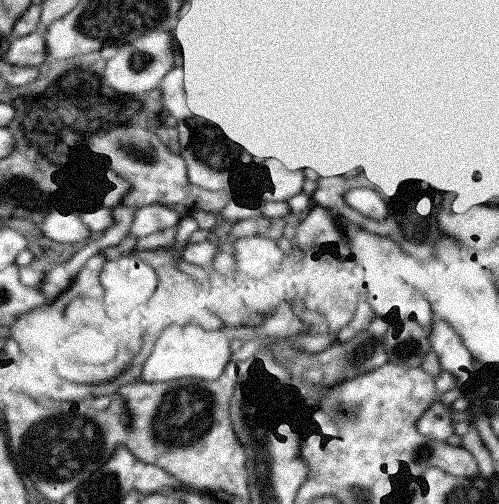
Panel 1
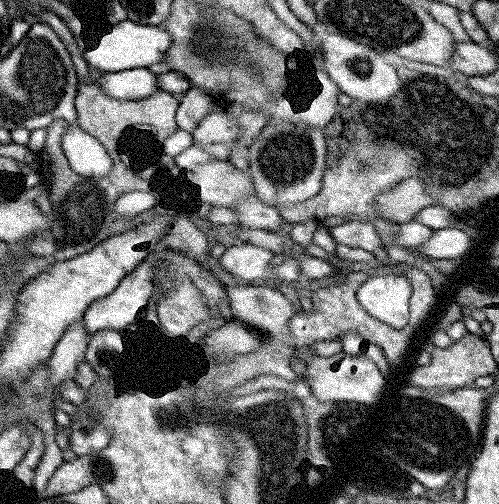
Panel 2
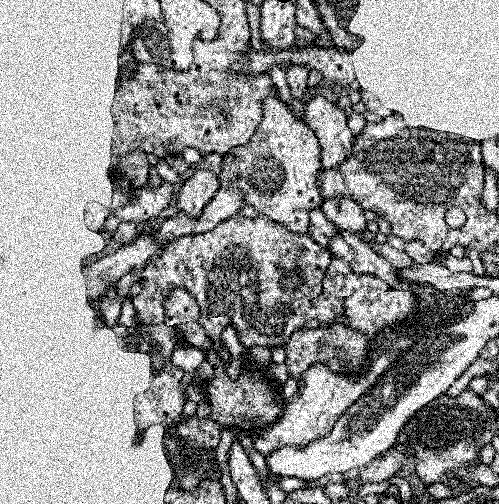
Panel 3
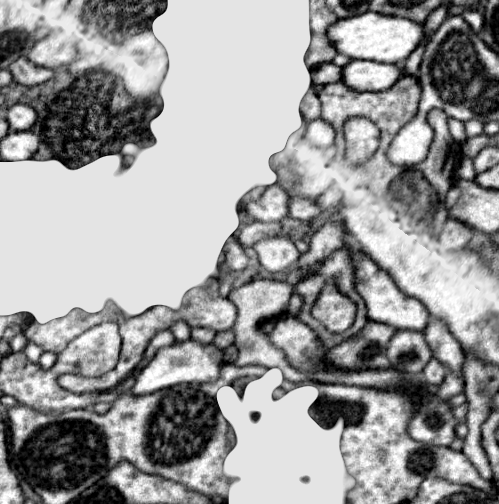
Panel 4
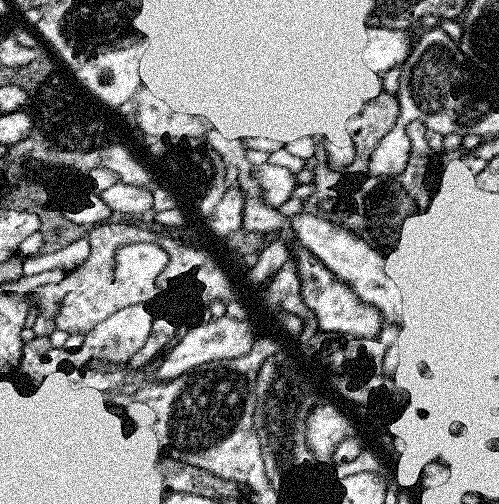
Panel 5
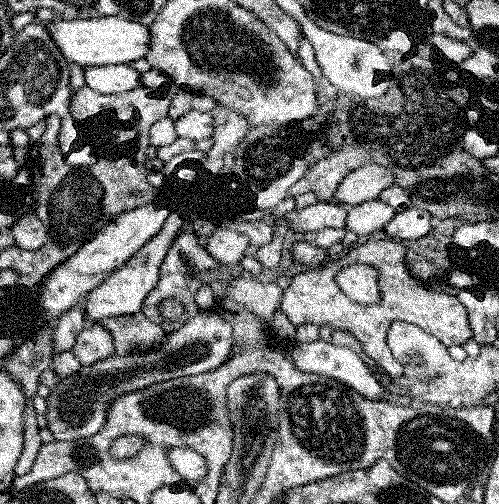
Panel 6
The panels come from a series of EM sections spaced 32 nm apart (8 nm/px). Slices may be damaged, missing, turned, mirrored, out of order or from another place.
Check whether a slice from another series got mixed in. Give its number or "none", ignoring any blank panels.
3

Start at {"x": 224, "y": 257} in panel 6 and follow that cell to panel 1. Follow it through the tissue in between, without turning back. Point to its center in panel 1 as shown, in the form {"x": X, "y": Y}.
{"x": 254, "y": 255}

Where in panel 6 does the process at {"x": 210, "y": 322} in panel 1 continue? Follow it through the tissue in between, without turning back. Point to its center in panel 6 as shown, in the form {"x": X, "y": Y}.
{"x": 305, "y": 333}

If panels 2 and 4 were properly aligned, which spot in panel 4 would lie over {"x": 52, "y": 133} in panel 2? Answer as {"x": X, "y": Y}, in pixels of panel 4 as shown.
{"x": 443, "y": 124}

